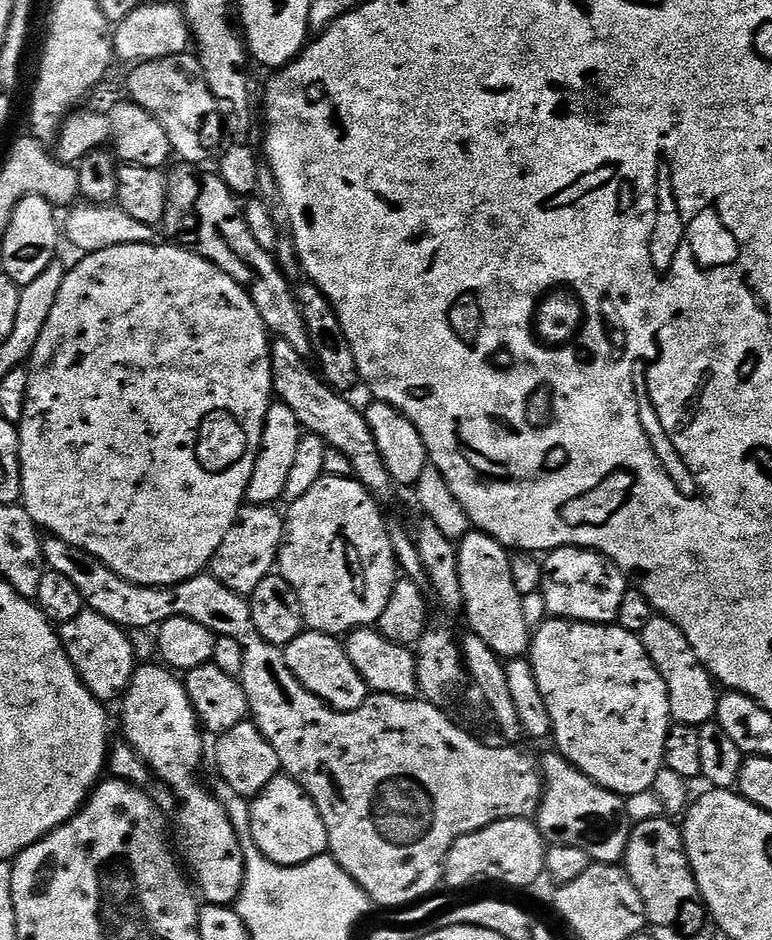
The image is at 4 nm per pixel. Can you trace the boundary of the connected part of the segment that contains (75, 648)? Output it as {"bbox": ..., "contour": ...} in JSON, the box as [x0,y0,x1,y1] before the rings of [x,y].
{"bbox":[58,610,138,702],"contour":[[[85,610],[78,614],[78,618],[70,618],[70,622],[59,625],[58,635],[69,662],[79,674],[81,682],[88,687],[91,696],[101,702],[109,702],[115,696],[116,699],[123,697],[138,667],[136,652],[128,641],[129,633],[125,629],[102,618],[102,614]]]}

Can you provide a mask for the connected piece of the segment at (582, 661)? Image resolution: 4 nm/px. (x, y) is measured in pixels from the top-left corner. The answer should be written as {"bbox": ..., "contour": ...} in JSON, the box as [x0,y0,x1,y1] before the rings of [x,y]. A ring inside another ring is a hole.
{"bbox":[530,618,672,798],"contour":[[[548,618],[531,637],[530,663],[548,707],[548,717],[552,720],[550,732],[554,740],[556,736],[555,747],[561,756],[617,796],[629,798],[649,791],[664,768],[664,747],[672,711],[666,682],[646,654],[639,635],[618,626]]]}

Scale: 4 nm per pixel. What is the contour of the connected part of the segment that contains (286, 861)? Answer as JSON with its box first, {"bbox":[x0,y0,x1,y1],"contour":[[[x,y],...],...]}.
{"bbox":[251,774,328,868],"contour":[[[278,774],[266,785],[260,795],[251,801],[252,814],[252,844],[259,848],[267,860],[274,864],[281,864],[283,868],[293,868],[295,864],[305,864],[316,856],[325,855],[328,852],[328,831],[322,822],[320,812],[316,809],[316,803],[312,797],[307,796],[304,789],[287,774]]]}

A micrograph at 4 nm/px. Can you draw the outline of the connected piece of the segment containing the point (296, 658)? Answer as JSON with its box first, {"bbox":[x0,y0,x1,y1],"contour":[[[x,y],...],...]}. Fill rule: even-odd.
{"bbox":[283,630,368,712],"contour":[[[305,630],[283,649],[283,654],[286,666],[290,666],[294,678],[298,678],[298,682],[307,692],[317,696],[329,708],[334,708],[337,712],[356,712],[368,703],[368,684],[354,662],[350,662],[347,647],[337,637],[329,636],[326,632]]]}

